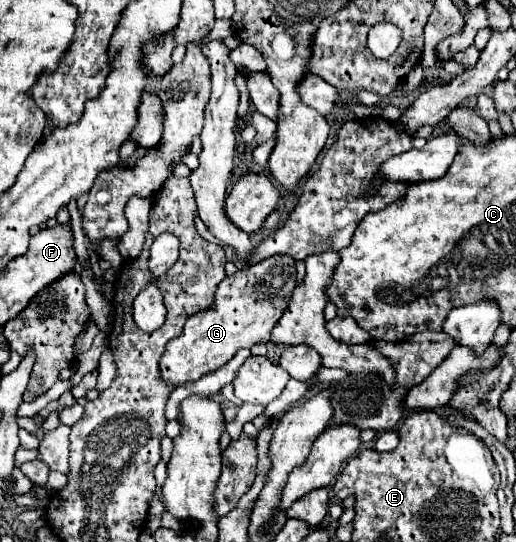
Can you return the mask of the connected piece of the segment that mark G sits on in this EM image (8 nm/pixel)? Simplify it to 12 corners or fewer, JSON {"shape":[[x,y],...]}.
{"shape":[[295,261],[225,277],[159,361],[173,387],[267,343],[289,307]]}

